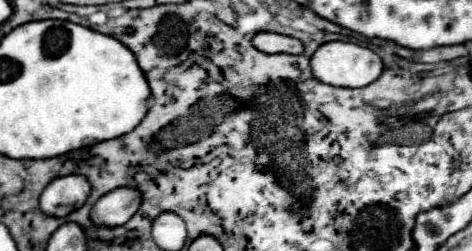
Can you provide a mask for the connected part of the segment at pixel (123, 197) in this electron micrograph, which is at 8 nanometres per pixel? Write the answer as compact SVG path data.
M119 187L103 195L91 207L91 221L95 227L119 227L125 225L139 209L139 193L131 187Z

